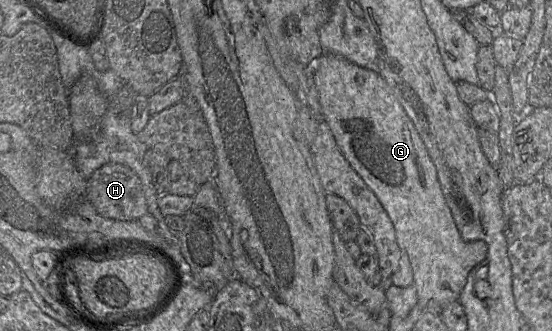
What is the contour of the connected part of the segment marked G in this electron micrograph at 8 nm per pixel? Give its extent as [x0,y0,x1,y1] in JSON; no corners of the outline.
[307,53,487,311]

